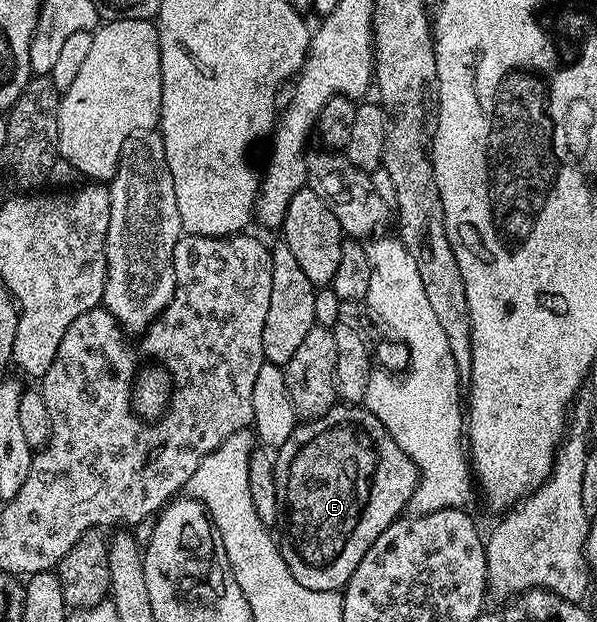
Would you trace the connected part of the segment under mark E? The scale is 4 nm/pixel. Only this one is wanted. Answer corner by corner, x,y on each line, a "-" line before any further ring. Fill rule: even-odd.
338,402
320,418
307,420
295,427
288,442
284,442
284,446
277,449
274,456
274,477
276,478
280,529
282,528
280,547
288,570
292,570
292,578
296,582
300,582
300,586
308,586
308,590
338,592
346,587
356,566
360,566
360,558
364,558
364,554
370,549
372,542
376,542
376,538
380,538
380,534
384,534
384,530
388,530
388,526
392,526
392,522
407,511
412,494
418,485
418,467
412,462
412,458
408,458
408,454
404,454
404,450
400,450
400,446
396,446
396,438
392,438
392,434
388,434
388,430
384,430
384,426
380,422
380,418
376,418
376,414
372,414
365,406

